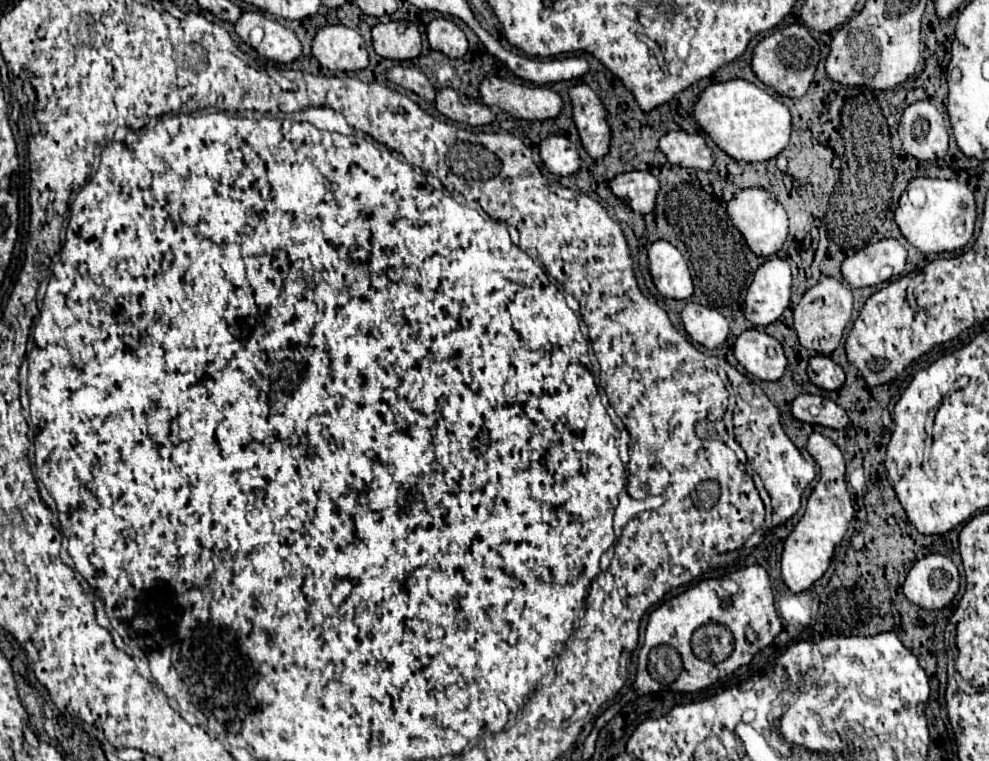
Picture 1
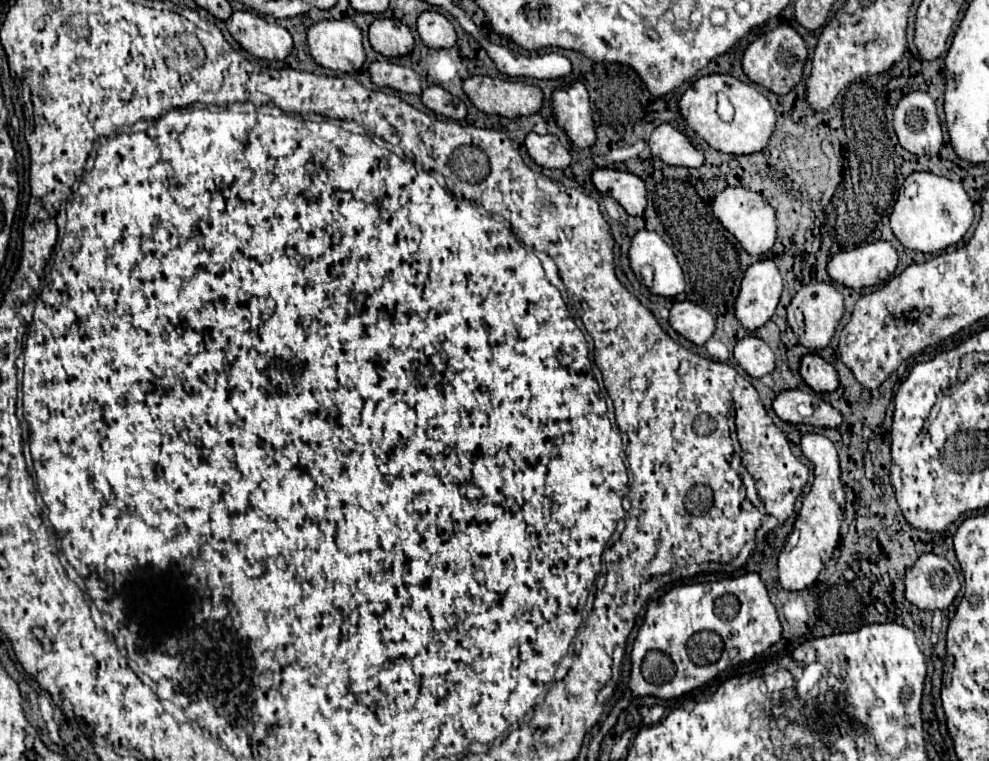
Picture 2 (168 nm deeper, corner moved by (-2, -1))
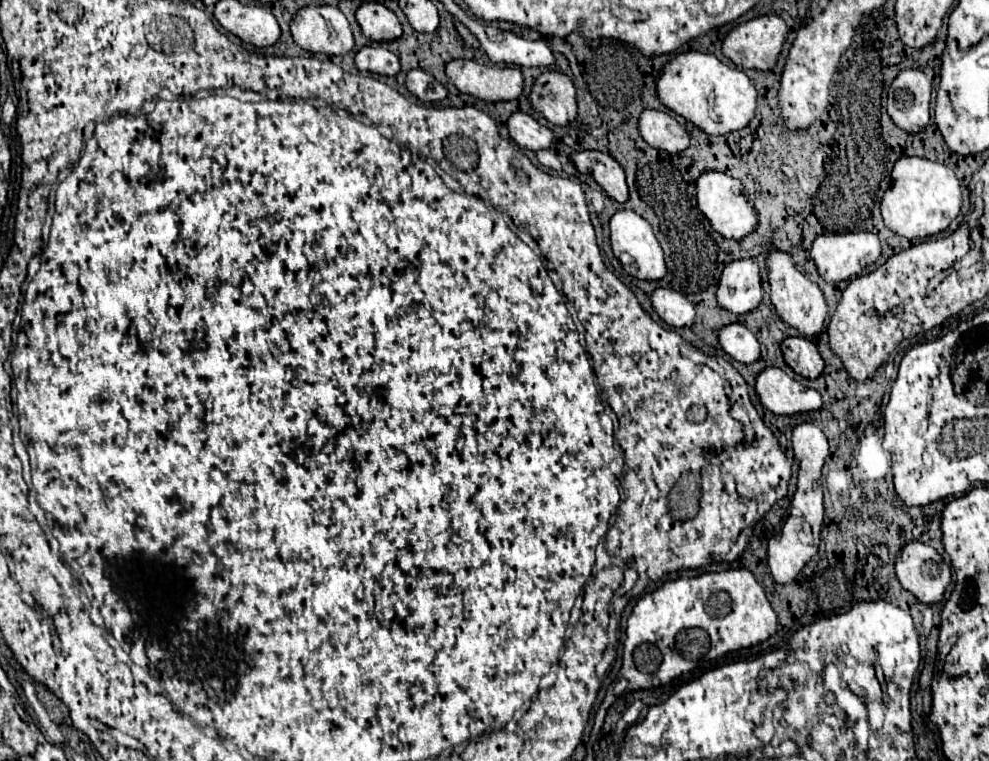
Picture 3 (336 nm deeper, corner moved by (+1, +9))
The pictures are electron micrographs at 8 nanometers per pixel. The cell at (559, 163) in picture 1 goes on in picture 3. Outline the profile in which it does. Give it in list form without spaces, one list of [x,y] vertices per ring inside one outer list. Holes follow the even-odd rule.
[[[513,113],[507,119],[507,129],[511,139],[523,147],[523,149],[547,149],[553,145],[553,133],[539,125],[531,115],[527,113]]]

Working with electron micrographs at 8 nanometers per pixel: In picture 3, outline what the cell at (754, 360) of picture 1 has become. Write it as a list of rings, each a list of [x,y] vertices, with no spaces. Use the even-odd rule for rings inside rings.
[[[725,325],[719,329],[717,339],[723,351],[739,363],[753,363],[759,359],[759,341],[745,325]]]

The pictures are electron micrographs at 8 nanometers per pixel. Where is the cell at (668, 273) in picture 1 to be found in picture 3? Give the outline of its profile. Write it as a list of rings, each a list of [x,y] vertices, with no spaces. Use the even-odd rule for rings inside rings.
[[[619,209],[613,213],[609,229],[611,229],[613,255],[619,259],[621,253],[629,253],[635,265],[623,265],[623,267],[631,267],[637,279],[657,281],[665,277],[667,267],[663,251],[653,235],[651,225],[643,217],[639,217],[635,211]]]

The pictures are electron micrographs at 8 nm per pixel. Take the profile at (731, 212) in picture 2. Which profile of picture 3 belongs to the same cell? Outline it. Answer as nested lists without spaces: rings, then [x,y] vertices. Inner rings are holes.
[[[707,171],[707,173],[699,175],[699,179],[695,181],[695,195],[697,195],[699,211],[709,219],[711,227],[717,233],[721,233],[723,237],[743,239],[747,233],[751,233],[755,229],[755,223],[757,223],[755,209],[749,205],[739,179],[733,179],[719,171]]]

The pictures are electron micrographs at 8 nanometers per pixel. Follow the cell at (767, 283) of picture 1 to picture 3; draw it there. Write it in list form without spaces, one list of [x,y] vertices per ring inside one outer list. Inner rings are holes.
[[[751,259],[731,261],[725,265],[719,285],[717,285],[717,303],[721,309],[735,315],[753,311],[763,297],[759,267]]]

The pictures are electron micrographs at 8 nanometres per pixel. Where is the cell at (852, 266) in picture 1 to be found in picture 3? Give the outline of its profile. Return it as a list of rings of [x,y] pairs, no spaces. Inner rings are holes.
[[[831,233],[819,235],[811,245],[811,259],[815,261],[817,273],[825,281],[845,281],[861,275],[867,265],[875,263],[881,255],[881,243],[873,233]]]

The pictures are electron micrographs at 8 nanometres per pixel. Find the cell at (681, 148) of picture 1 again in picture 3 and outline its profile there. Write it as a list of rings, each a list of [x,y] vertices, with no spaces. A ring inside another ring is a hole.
[[[645,109],[639,115],[637,129],[651,147],[663,149],[667,153],[679,153],[689,147],[689,133],[665,111]]]

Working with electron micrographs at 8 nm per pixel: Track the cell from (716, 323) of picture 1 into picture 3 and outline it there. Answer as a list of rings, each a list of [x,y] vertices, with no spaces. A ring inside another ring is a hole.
[[[655,289],[651,293],[651,305],[655,313],[671,327],[691,327],[695,323],[693,305],[673,289]]]

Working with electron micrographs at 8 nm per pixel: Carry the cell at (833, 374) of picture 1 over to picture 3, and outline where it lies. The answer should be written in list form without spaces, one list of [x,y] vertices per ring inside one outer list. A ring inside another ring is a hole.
[[[787,337],[781,343],[785,363],[801,377],[815,379],[821,375],[825,361],[821,359],[817,347],[807,337]]]

